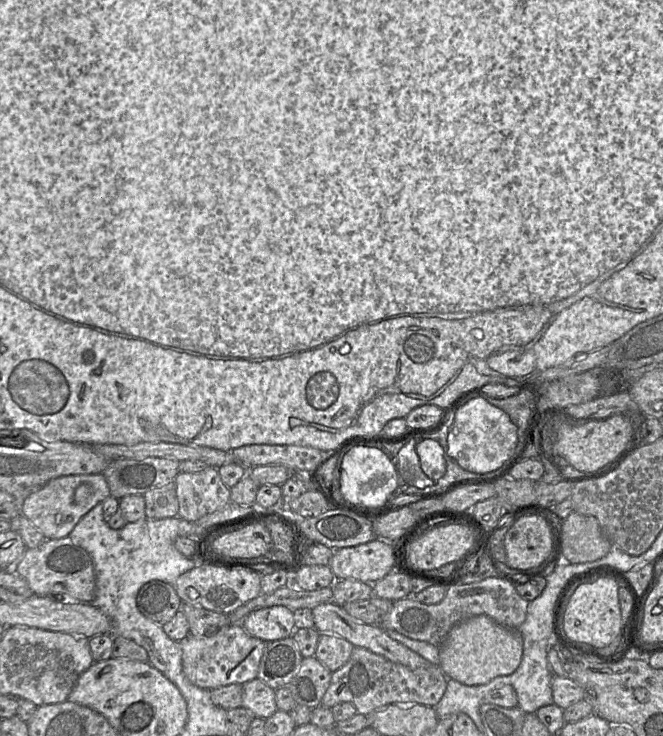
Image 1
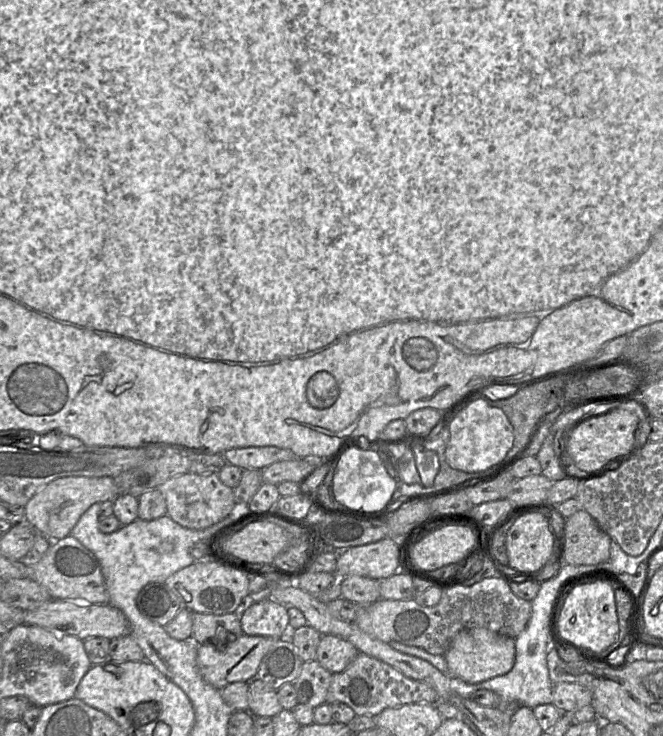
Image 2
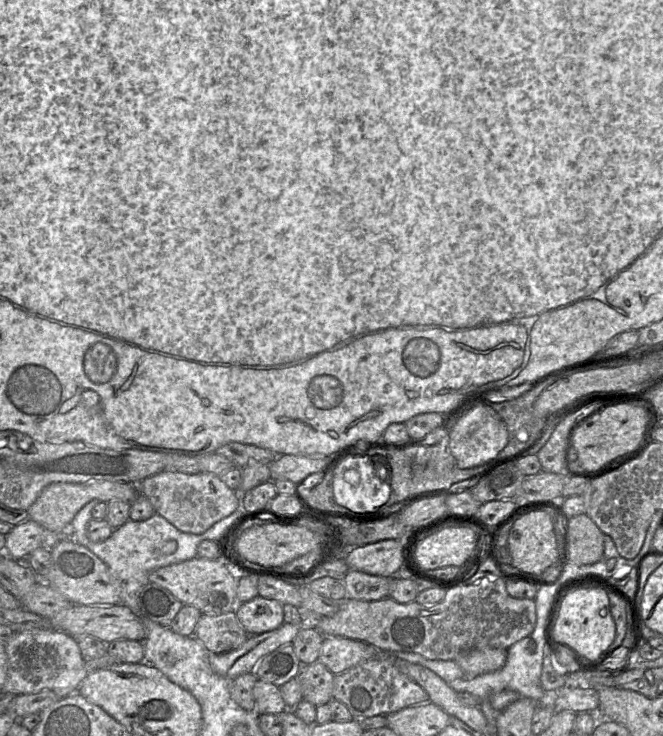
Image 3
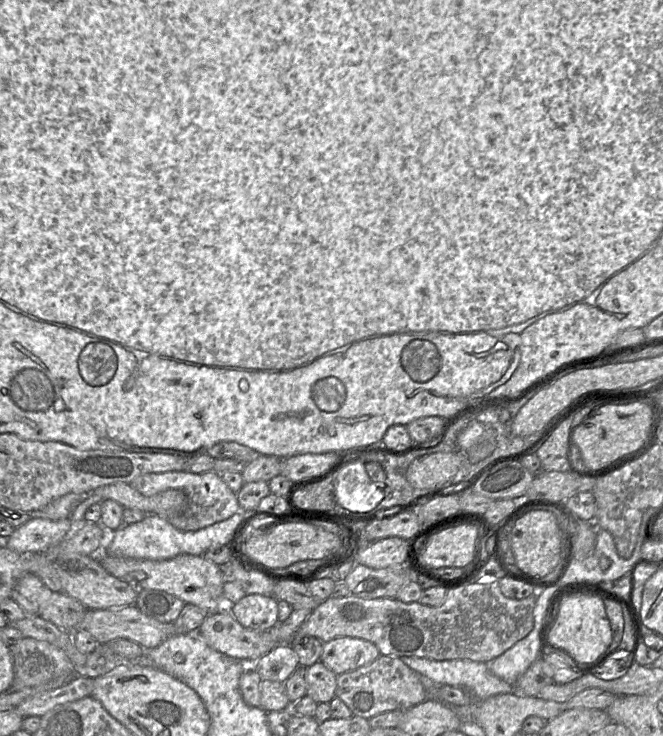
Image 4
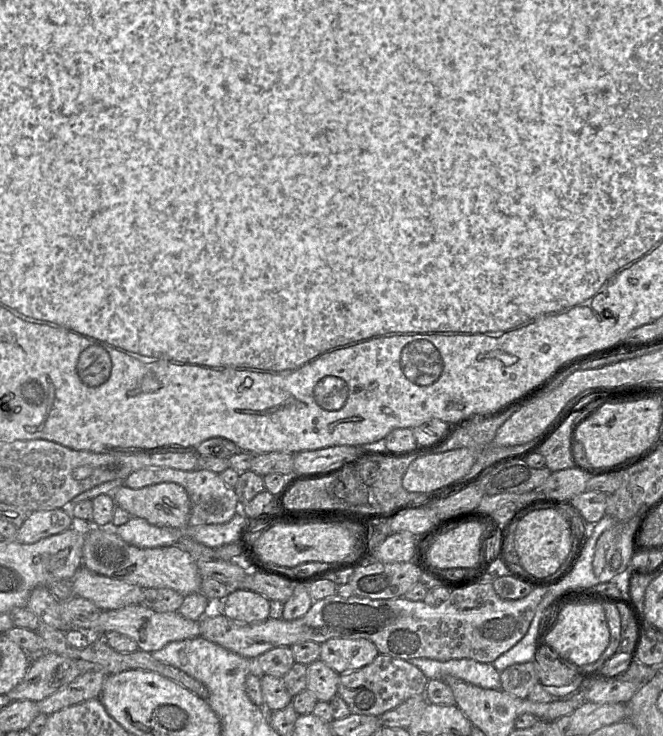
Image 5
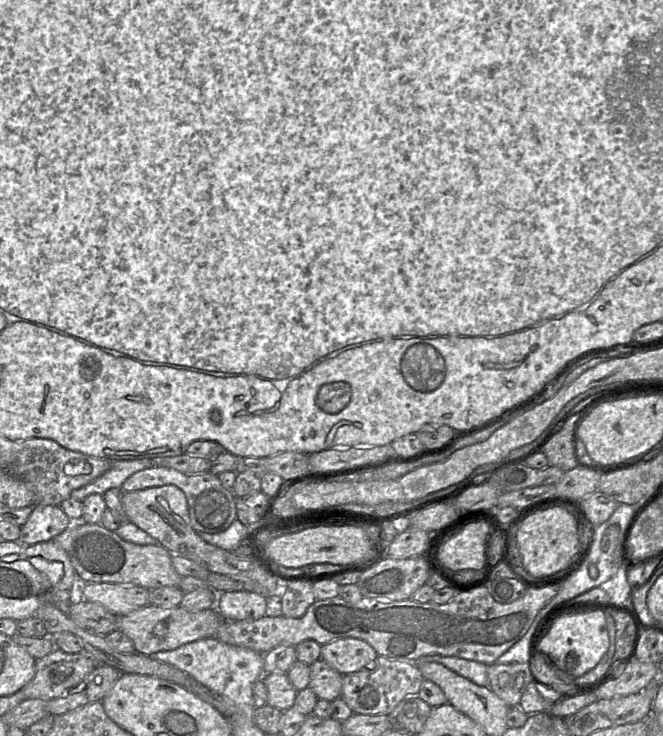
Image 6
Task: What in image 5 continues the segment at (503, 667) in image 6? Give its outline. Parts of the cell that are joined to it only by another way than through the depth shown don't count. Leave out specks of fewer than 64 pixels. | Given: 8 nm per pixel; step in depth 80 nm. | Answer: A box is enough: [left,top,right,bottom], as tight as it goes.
[500,661,540,698]

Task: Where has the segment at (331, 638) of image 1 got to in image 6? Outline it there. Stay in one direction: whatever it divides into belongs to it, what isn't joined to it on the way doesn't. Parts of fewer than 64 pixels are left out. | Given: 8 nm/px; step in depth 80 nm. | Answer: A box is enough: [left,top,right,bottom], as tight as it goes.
[321,638,377,676]

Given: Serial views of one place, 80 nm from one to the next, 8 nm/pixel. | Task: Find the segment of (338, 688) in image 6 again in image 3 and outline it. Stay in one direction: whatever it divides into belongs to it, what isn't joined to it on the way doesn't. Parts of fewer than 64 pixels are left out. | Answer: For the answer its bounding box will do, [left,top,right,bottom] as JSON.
[297,662,335,707]

